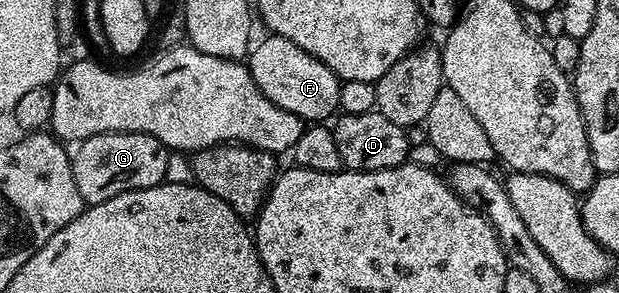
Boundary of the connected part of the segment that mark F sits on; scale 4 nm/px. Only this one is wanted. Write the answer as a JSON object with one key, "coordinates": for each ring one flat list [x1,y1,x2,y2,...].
{"coordinates":[[279,35,266,37,257,47,258,44,249,52,248,66,260,93,264,93,268,101,280,105,280,109,288,109,288,113,296,113,296,117,304,121,326,121,339,110,342,83,328,65]]}

